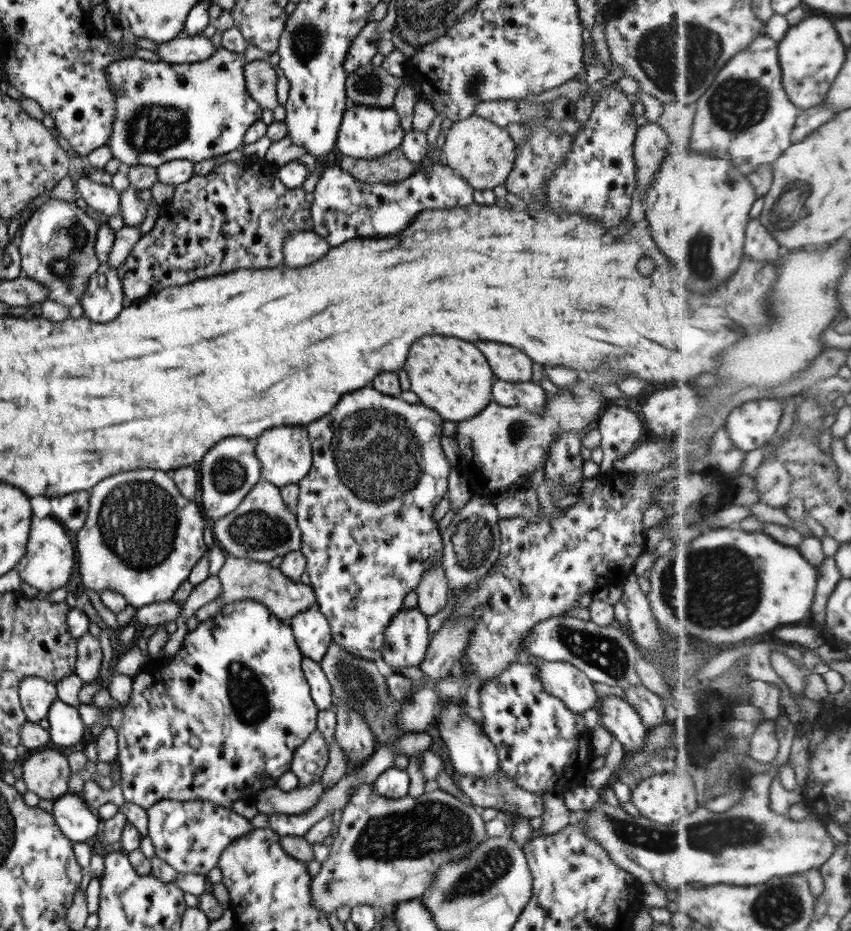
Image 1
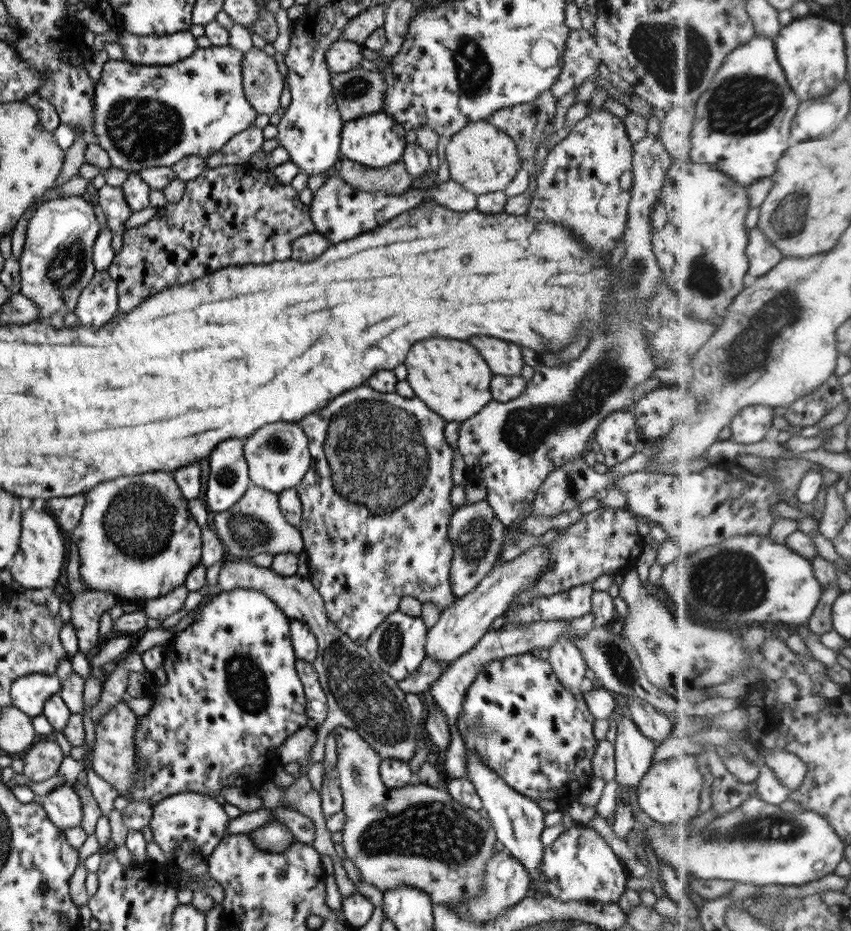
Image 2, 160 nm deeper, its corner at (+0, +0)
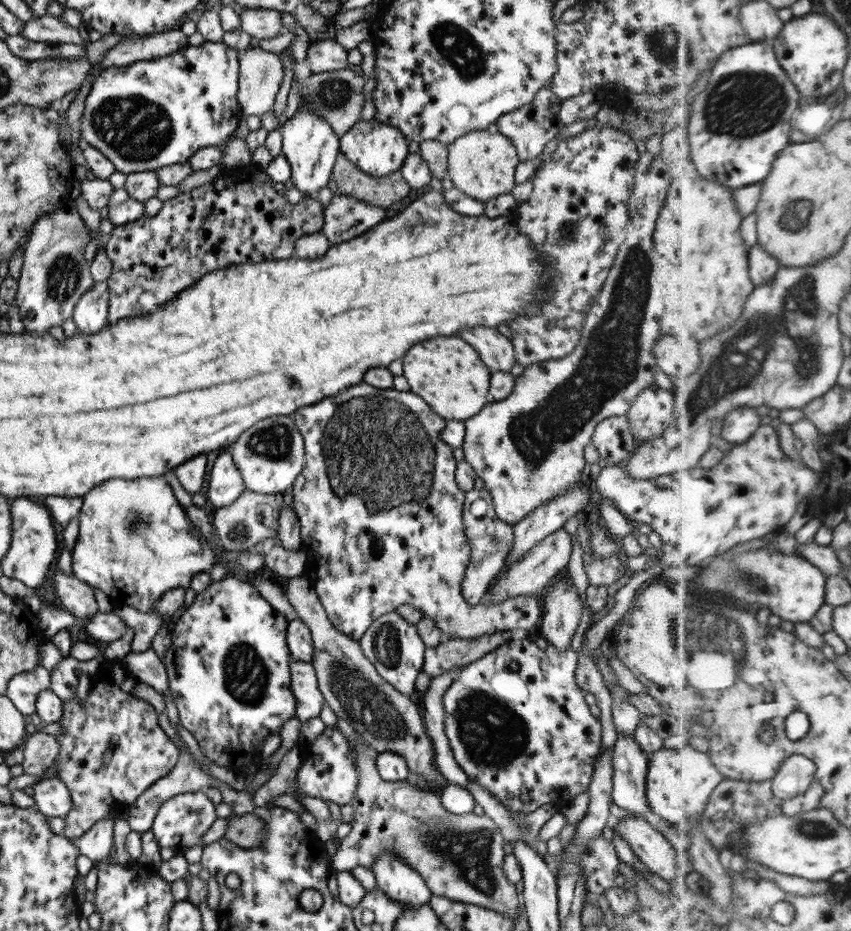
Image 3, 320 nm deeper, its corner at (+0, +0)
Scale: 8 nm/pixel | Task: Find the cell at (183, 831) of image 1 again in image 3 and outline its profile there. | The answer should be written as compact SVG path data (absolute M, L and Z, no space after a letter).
M203 790L198 792L183 792L175 794L159 806L155 814L150 832L155 843L163 848L172 848L176 851L185 851L192 845L199 845L203 834L207 832L216 820L215 805L207 799Z

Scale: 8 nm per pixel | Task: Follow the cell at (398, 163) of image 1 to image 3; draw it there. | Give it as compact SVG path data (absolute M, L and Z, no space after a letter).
M342 152L336 154L330 178L331 187L338 194L385 209L394 200L405 198L410 189L399 172L387 176L369 176L349 162Z

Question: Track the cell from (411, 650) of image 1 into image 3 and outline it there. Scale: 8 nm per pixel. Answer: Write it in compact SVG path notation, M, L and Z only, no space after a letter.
M395 611L377 617L358 640L363 656L371 662L377 674L406 697L414 691L415 676L421 671L426 646L419 638L416 625L409 624Z

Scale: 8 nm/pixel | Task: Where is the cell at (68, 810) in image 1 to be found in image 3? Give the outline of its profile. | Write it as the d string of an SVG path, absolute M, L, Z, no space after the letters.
M45 777L32 784L34 807L41 815L64 819L71 810L71 798L58 777Z

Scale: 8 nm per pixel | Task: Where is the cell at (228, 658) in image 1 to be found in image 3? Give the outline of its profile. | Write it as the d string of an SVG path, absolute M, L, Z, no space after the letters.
M226 575L222 579L212 582L202 592L195 593L192 603L181 613L170 632L169 656L162 659L168 678L169 693L178 712L179 724L198 742L198 747L203 756L219 766L232 768L235 757L244 754L255 755L261 739L271 733L277 733L281 724L294 716L295 699L290 691L290 672L288 664L291 661L289 649L286 645L286 626L288 620L271 605L261 598L259 592L250 582L237 575Z

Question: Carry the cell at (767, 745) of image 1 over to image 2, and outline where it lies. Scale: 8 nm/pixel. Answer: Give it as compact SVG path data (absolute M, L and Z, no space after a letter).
M772 748L765 755L766 763L775 771L776 777L791 791L797 791L806 779L808 768L796 754Z

